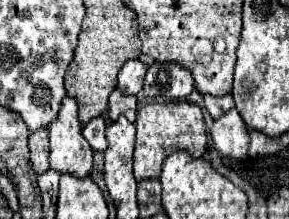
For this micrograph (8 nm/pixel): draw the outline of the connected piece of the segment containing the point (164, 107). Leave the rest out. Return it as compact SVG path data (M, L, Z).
M169 101L169 103L149 103L137 111L137 143L133 155L135 179L153 179L161 173L163 159L173 151L187 151L191 157L201 157L207 149L207 131L201 107L189 101Z

